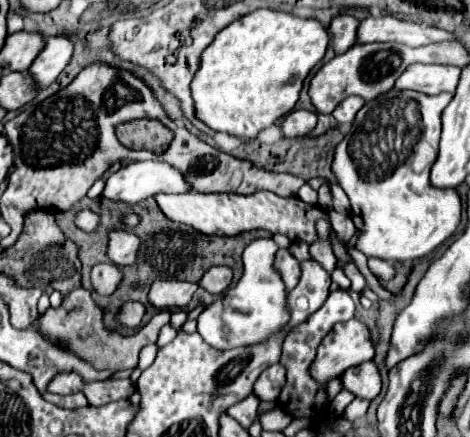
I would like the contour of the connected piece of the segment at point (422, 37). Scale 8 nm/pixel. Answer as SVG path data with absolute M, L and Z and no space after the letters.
M368 16L368 18L364 18L358 24L356 36L358 36L358 44L400 42L400 44L408 44L408 46L424 46L424 44L432 44L432 42L454 40L452 34L448 34L440 28L406 22L396 16L380 16L380 18Z

